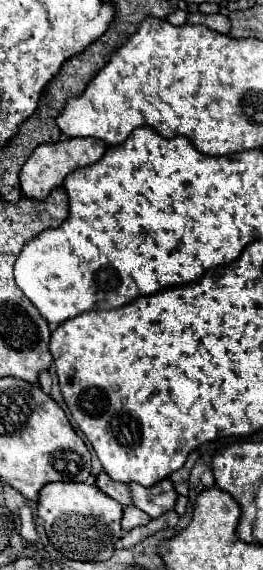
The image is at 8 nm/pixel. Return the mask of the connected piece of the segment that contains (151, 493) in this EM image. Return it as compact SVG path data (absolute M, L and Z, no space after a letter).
M170 478L154 484L152 488L144 488L140 484L130 484L134 506L146 512L150 518L158 518L168 510L174 510L178 492L174 490Z

